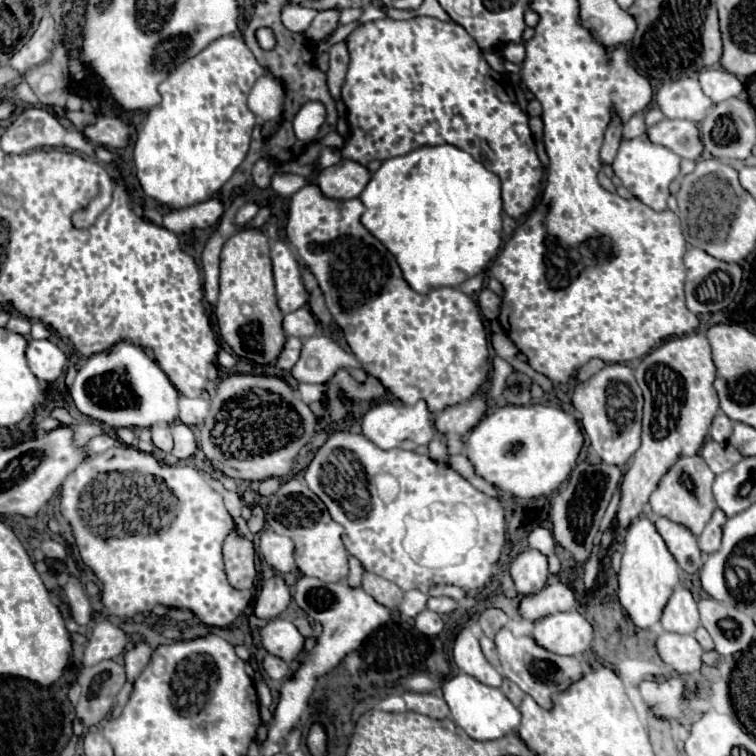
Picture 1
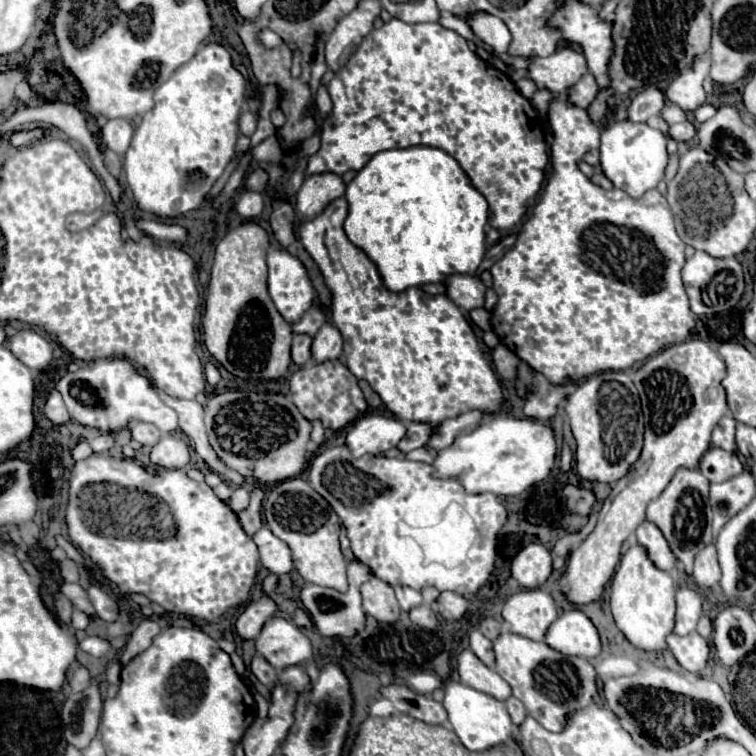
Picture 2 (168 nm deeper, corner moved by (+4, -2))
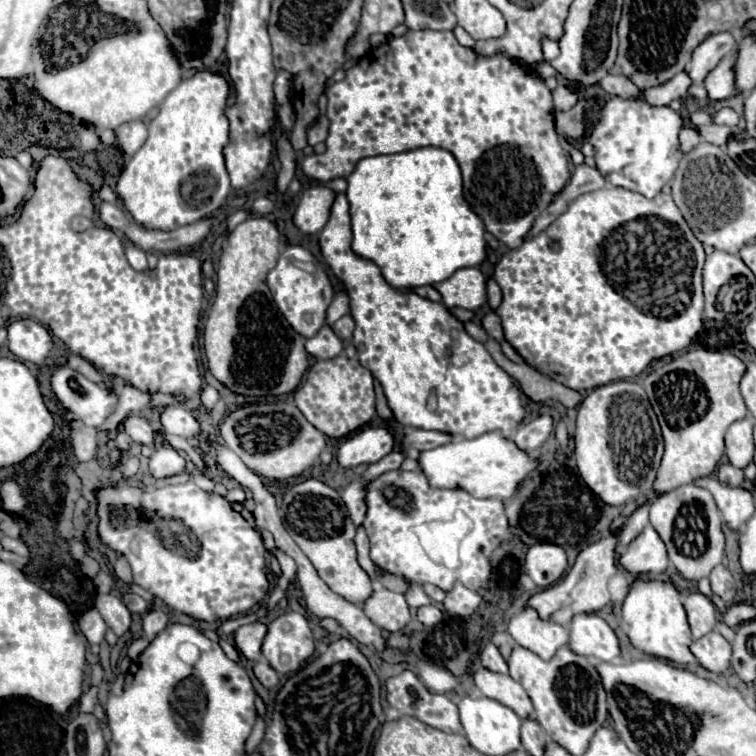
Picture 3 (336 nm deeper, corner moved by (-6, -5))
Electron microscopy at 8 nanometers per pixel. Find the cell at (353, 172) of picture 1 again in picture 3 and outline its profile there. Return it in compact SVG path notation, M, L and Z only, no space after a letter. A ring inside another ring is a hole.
M309 186L297 204L293 216L295 226L305 234L317 234L327 224L335 196L337 194L327 186Z

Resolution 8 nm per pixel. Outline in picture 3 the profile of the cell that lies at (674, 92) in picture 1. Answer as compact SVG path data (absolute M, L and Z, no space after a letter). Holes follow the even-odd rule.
M719 32L703 40L699 48L693 52L693 60L687 66L687 74L695 84L703 84L707 74L721 62L725 54L729 54L735 48L735 38L731 32Z

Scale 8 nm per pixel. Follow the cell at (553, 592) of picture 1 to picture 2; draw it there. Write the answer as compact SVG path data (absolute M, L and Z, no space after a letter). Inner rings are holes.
M531 589L531 591L519 591L511 595L503 607L503 619L509 623L509 631L521 637L527 637L531 641L543 641L549 625L557 619L557 605L553 597L541 589Z

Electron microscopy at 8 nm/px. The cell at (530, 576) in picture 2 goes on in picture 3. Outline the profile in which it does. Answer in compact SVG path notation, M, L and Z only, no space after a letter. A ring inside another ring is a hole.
M539 542L533 544L527 552L525 572L541 588L547 588L553 582L557 582L565 572L565 568L567 568L567 556L565 550L557 544Z

